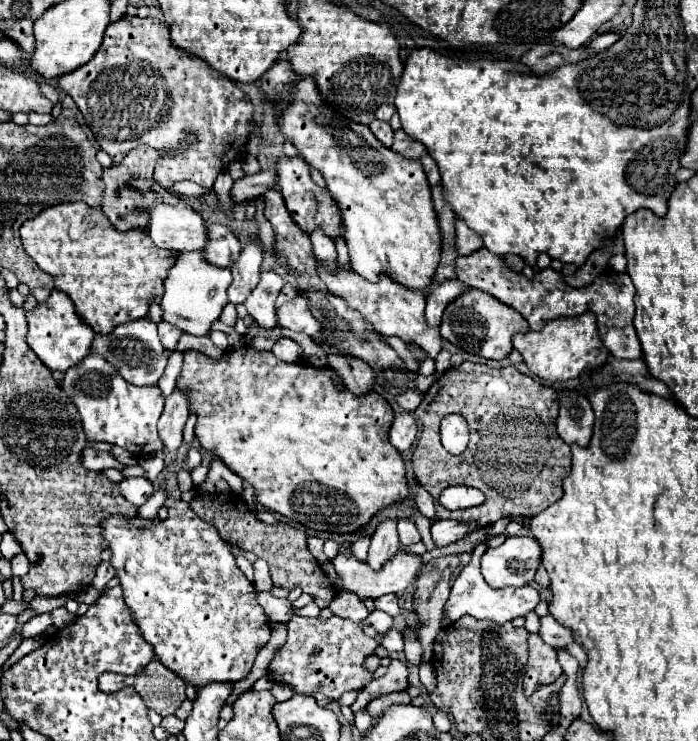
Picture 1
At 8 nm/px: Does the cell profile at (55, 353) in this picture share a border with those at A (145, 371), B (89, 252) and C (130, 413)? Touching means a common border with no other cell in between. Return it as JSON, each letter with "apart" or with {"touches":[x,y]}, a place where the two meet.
{"A":{"touches":[91,343]},"B":{"touches":[76,310]},"C":{"touches":[76,363]}}

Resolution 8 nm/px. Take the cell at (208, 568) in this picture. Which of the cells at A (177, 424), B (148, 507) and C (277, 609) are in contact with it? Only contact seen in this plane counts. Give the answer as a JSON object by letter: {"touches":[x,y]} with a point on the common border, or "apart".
{"A":"apart","B":{"touches":[145,517]},"C":{"touches":[262,607]}}

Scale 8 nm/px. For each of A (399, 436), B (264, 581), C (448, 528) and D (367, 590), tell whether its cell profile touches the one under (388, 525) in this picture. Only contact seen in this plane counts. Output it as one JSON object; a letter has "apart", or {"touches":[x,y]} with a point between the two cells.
{"A":"apart","B":"apart","C":"apart","D":{"touches":[385,562]}}

